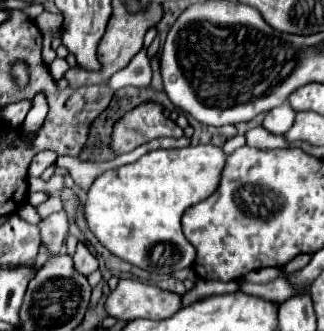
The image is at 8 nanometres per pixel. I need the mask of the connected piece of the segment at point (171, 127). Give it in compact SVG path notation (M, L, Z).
M147 101L115 121L109 149L115 155L123 155L157 137L177 139L183 137L183 129L163 115L163 107L159 103Z

